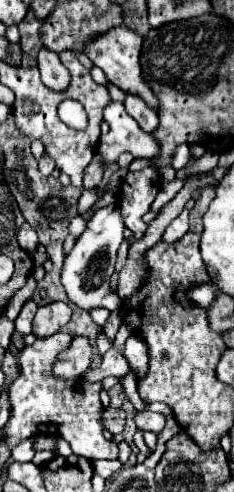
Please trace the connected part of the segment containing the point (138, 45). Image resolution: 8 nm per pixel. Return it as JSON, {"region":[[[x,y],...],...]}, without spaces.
{"region":[[[120,25],[118,29],[112,29],[108,35],[100,35],[96,37],[92,43],[86,45],[86,55],[94,61],[96,67],[100,67],[106,77],[110,79],[110,83],[114,83],[116,87],[120,87],[126,93],[134,93],[140,99],[144,99],[144,103],[154,109],[156,113],[160,111],[158,99],[152,93],[150,85],[144,81],[142,77],[142,67],[140,67],[140,51],[142,51],[142,37],[136,35],[132,29],[128,29],[126,25]]]}

